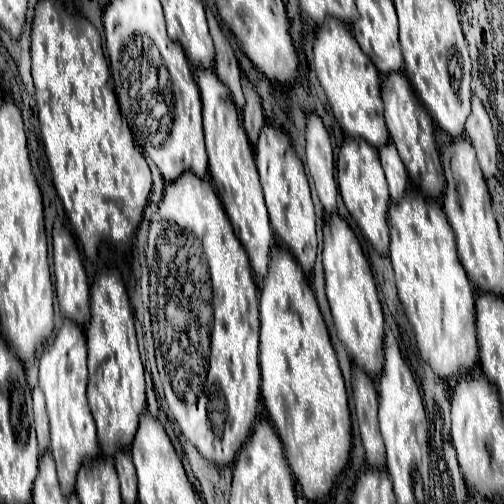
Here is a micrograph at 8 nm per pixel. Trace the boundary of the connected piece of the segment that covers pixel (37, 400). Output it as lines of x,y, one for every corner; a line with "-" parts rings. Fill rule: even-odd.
35,386
33,388
33,410
35,410
35,428
39,440
39,454
45,454
49,448
49,424
47,424
47,408
43,400
43,392

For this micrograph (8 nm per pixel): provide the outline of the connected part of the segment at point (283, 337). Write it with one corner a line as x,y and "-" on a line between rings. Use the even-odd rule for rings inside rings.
279,246
271,250
269,274
259,290
259,300
263,402
285,446
297,488
317,502
329,494
351,450
345,382
311,284
297,260

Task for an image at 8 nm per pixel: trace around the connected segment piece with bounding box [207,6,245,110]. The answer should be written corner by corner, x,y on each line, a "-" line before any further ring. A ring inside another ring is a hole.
207,6
207,20
209,20
209,30
211,30
211,36
215,42
215,72
217,72
219,80
229,86
233,100
235,100
237,108
241,110
245,100
243,100
243,92
241,92
241,70
237,64
235,52
209,6

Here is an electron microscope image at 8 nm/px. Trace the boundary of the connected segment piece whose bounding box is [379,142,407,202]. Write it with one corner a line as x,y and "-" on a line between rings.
387,142
383,148
379,148
379,158
383,164
383,170
387,174
387,184
391,192
391,200
397,202
407,188
407,170
403,162
399,160
399,154
395,152
395,144

